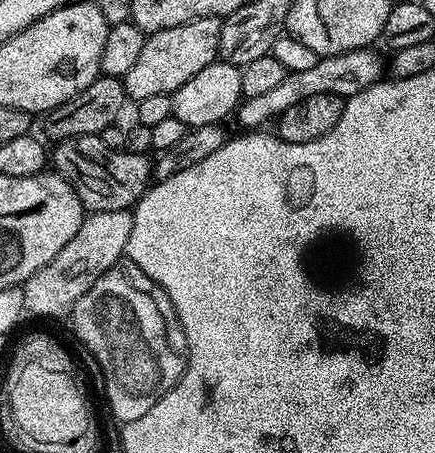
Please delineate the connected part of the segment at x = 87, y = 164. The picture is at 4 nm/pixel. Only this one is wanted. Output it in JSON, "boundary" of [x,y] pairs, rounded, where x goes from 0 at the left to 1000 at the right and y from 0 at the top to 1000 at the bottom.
{"boundary":[[[225,298],[149,302],[131,309],[126,320],[129,331],[122,327],[115,338],[117,371],[156,397],[205,464],[223,470],[301,464],[331,433],[345,400],[345,355],[333,340],[251,333]]]}

